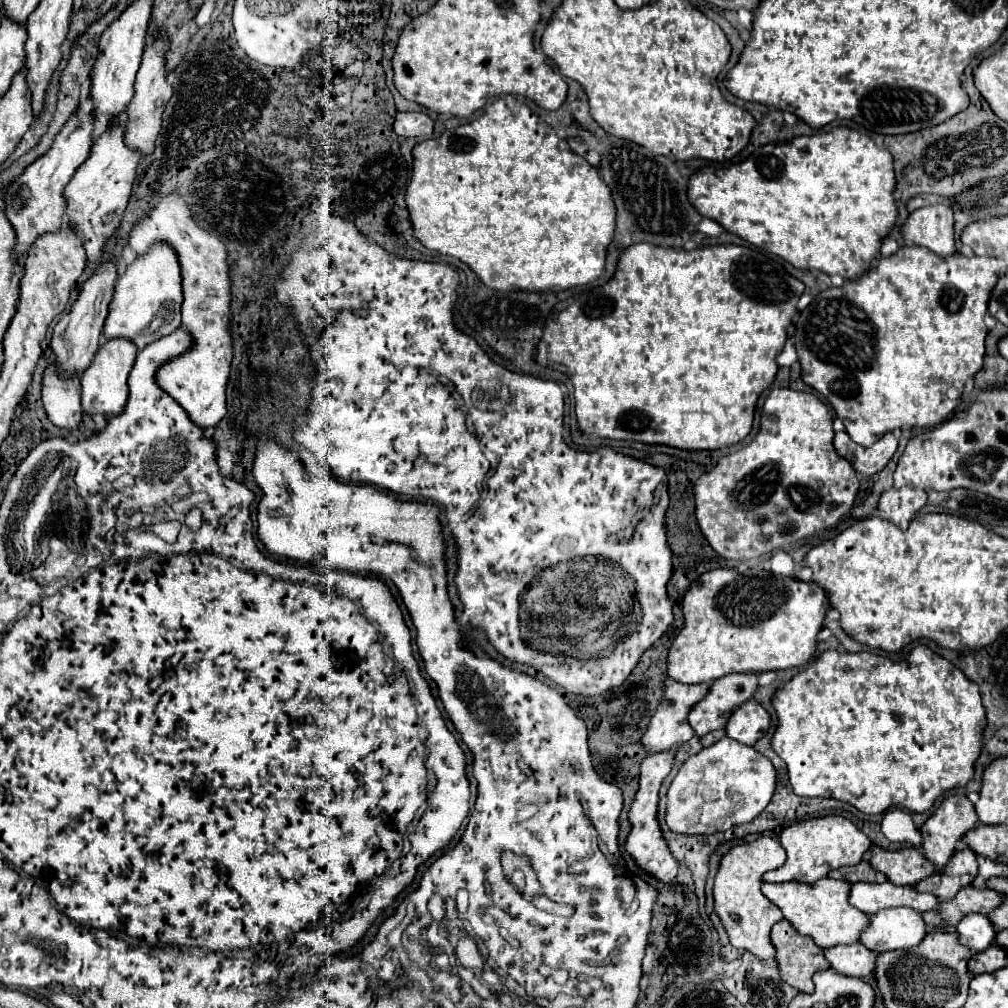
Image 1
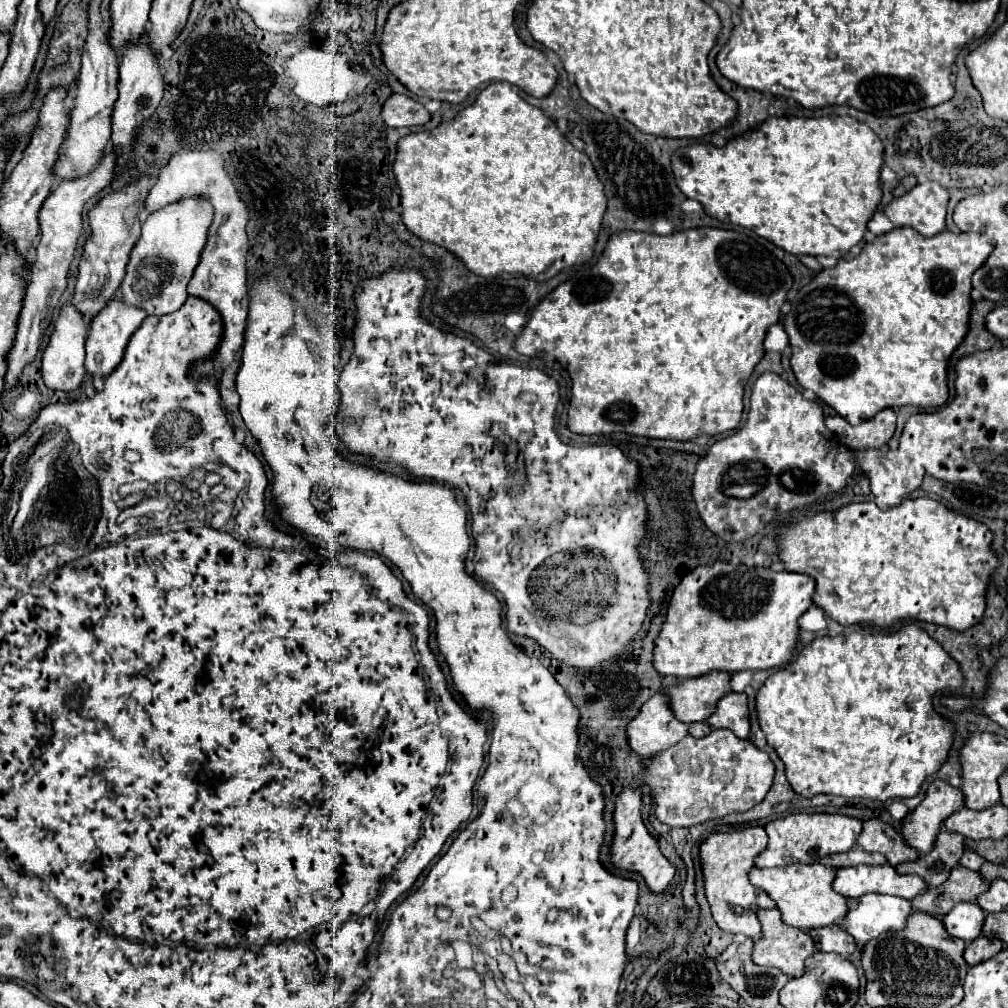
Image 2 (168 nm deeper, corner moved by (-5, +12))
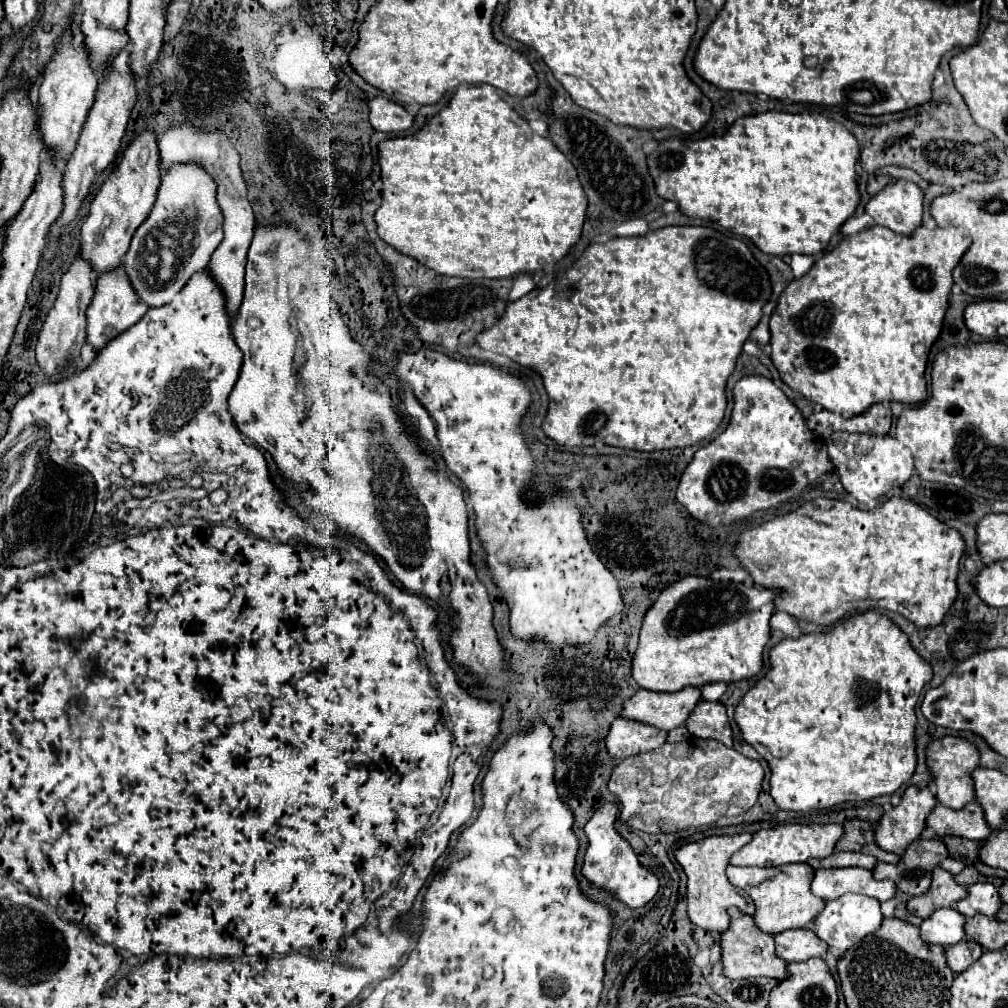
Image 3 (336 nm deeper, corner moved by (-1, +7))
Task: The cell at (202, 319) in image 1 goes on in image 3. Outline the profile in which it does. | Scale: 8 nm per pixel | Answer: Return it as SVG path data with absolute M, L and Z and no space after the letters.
M174 124L174 128L168 128L160 136L160 162L162 162L162 172L176 164L176 162L186 162L186 160L196 160L198 164L204 164L204 168L210 172L210 176L218 184L218 204L224 214L224 240L212 254L212 260L208 264L208 272L212 278L218 282L226 296L226 310L230 316L236 314L238 306L242 304L242 290L244 290L244 266L246 266L246 252L252 242L252 222L256 226L252 208L248 204L248 186L244 182L242 170L240 170L240 154L232 146L226 134L220 130L200 130L192 128L190 124Z

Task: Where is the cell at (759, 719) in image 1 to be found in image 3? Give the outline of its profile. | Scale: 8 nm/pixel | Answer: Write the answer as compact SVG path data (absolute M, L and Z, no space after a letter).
M702 700L694 710L692 716L686 720L686 730L696 738L712 738L726 746L732 746L732 730L728 724L726 708L720 702Z

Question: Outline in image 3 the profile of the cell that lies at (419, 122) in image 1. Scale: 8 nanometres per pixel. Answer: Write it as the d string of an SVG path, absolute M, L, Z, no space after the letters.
M376 96L376 98L372 98L368 102L368 108L370 108L368 120L370 120L374 130L380 130L380 132L402 132L402 130L408 130L412 126L414 116L408 114L400 104L392 102L388 98Z

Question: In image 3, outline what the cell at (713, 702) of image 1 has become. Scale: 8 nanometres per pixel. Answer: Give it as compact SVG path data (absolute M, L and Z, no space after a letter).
M684 688L672 694L638 690L632 698L624 702L620 718L636 720L668 732L678 726L684 726L686 718L690 716L698 702L700 702L698 688Z

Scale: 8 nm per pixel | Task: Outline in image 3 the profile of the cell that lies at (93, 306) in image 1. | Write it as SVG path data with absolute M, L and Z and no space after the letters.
M144 128L128 144L118 166L106 176L102 188L92 200L88 218L82 224L82 256L92 264L98 274L114 270L122 264L124 252L128 250L136 228L144 222L156 202L160 176L162 174L156 132L152 132L152 128Z

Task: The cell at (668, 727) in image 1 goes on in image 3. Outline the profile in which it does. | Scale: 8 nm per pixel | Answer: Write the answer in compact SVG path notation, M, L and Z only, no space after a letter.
M616 718L606 736L608 754L616 760L624 760L634 754L650 752L666 742L666 732L642 722Z

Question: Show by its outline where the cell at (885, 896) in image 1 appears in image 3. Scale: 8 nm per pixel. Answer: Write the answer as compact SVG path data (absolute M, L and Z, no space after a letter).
M838 868L838 870L816 870L810 884L812 892L822 900L836 900L842 894L854 892L876 900L890 900L896 894L896 884L890 880L874 880L870 870L864 868Z

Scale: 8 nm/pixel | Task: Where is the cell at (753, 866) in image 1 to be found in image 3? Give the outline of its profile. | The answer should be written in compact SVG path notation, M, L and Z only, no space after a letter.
M734 834L734 836L708 836L698 842L690 842L680 846L674 852L676 862L682 866L688 882L686 882L686 908L688 908L688 918L708 930L708 932L724 932L730 924L730 916L726 910L730 906L736 906L740 912L752 912L754 906L744 900L734 886L726 880L726 866L730 862L730 856L738 852L742 846L746 846L752 840L752 834Z

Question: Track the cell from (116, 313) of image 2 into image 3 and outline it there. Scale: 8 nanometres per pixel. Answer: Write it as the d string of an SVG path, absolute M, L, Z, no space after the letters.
M114 268L112 272L100 274L96 280L94 298L86 310L88 342L94 346L94 350L100 350L114 336L122 334L130 326L134 326L146 314L146 310L148 310L148 306L140 300L140 296L136 296L132 284L128 284L128 276L124 276L124 268Z

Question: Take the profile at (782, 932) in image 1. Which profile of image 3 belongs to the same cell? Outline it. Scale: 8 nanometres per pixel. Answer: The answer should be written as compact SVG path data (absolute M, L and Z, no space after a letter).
M730 908L728 914L732 914L732 924L728 926L728 932L720 934L720 948L722 948L722 974L730 980L734 978L750 978L750 976L770 976L774 980L784 980L788 976L786 962L780 960L774 952L774 938L760 932L754 926L752 916L742 914L738 908Z

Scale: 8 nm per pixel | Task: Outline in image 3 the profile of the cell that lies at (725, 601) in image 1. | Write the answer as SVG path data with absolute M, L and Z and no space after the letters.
M686 576L668 586L650 606L640 628L638 648L632 654L632 678L644 690L678 692L686 686L704 686L706 682L738 682L750 678L762 668L762 650L770 640L770 616L774 612L776 592L762 586L746 588L742 582L712 582L710 578Z

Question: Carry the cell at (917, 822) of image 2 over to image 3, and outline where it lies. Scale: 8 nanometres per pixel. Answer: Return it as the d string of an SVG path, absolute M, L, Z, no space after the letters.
M908 786L900 804L892 806L888 812L882 814L882 818L878 820L878 828L874 830L874 840L876 844L886 850L886 852L898 852L898 848L906 848L908 844L912 844L920 832L926 828L926 818L928 814L934 810L936 806L936 796L930 792L928 786Z

